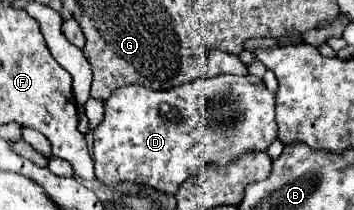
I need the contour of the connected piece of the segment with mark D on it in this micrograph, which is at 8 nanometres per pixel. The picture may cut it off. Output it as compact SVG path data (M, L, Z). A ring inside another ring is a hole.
M219 76L199 78L193 84L179 86L175 90L147 90L143 86L123 86L111 94L105 102L105 120L93 132L93 160L95 176L105 184L117 184L121 180L153 186L167 194L177 194L177 188L189 178L203 172L211 162L227 164L243 152L267 150L278 138L275 121L275 94L268 91L262 79L255 76Z

